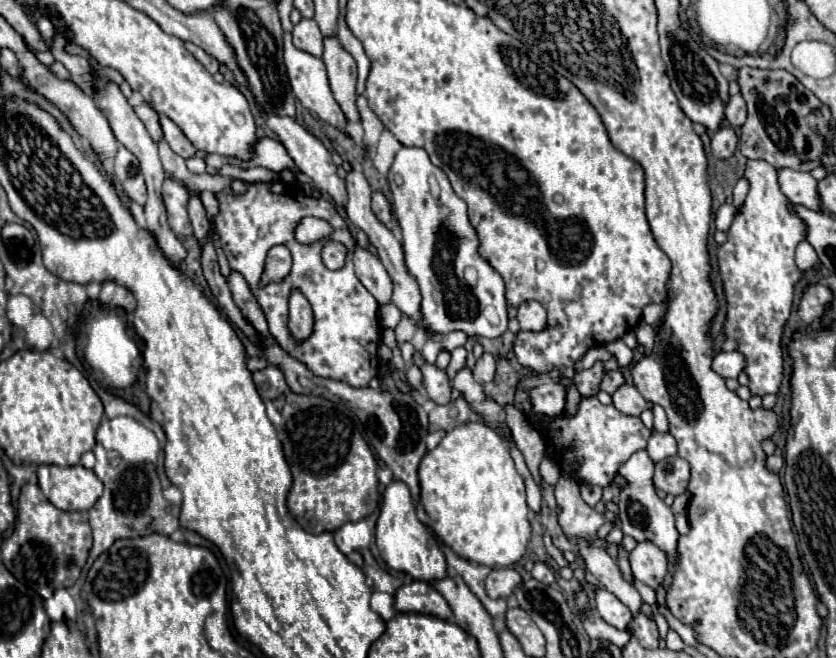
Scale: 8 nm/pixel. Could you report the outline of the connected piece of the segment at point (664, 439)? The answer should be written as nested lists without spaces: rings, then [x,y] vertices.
[[[655,432],[649,438],[647,452],[649,452],[649,456],[651,456],[653,462],[661,462],[661,460],[671,458],[671,456],[677,454],[677,442],[675,442],[675,438],[669,432],[665,432],[665,434]]]

